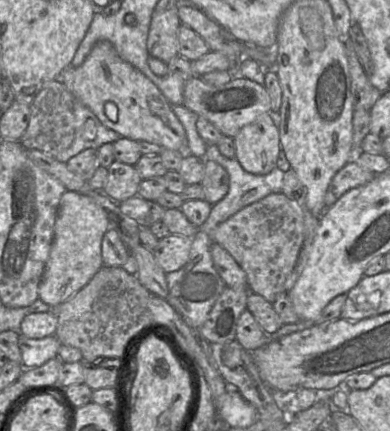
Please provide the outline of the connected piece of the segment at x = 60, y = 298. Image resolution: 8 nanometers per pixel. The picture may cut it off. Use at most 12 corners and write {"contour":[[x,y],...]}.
{"contour":[[63,193],[39,299],[59,306],[104,265],[111,228],[87,194]]}

